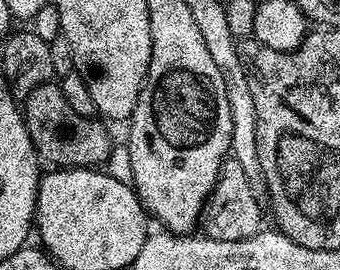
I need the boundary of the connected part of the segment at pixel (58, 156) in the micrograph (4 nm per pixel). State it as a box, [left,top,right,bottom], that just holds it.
[21,83,113,169]

